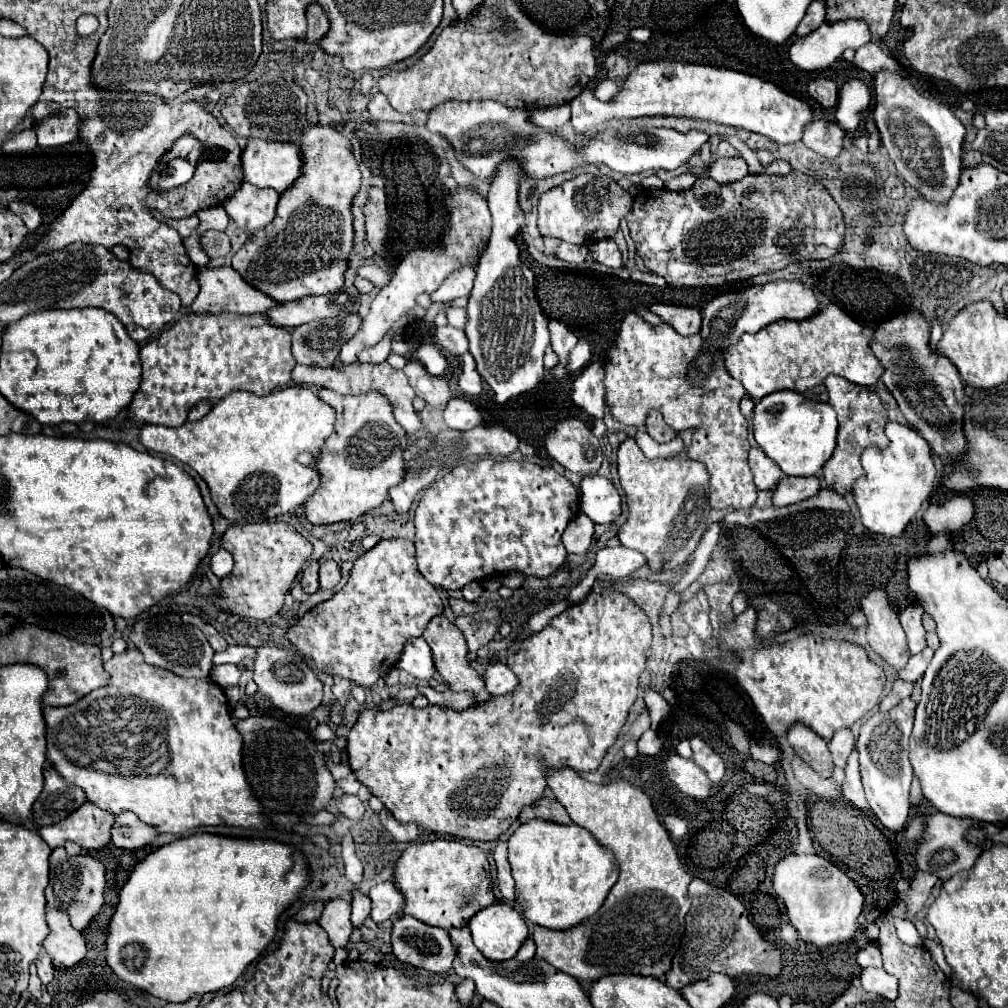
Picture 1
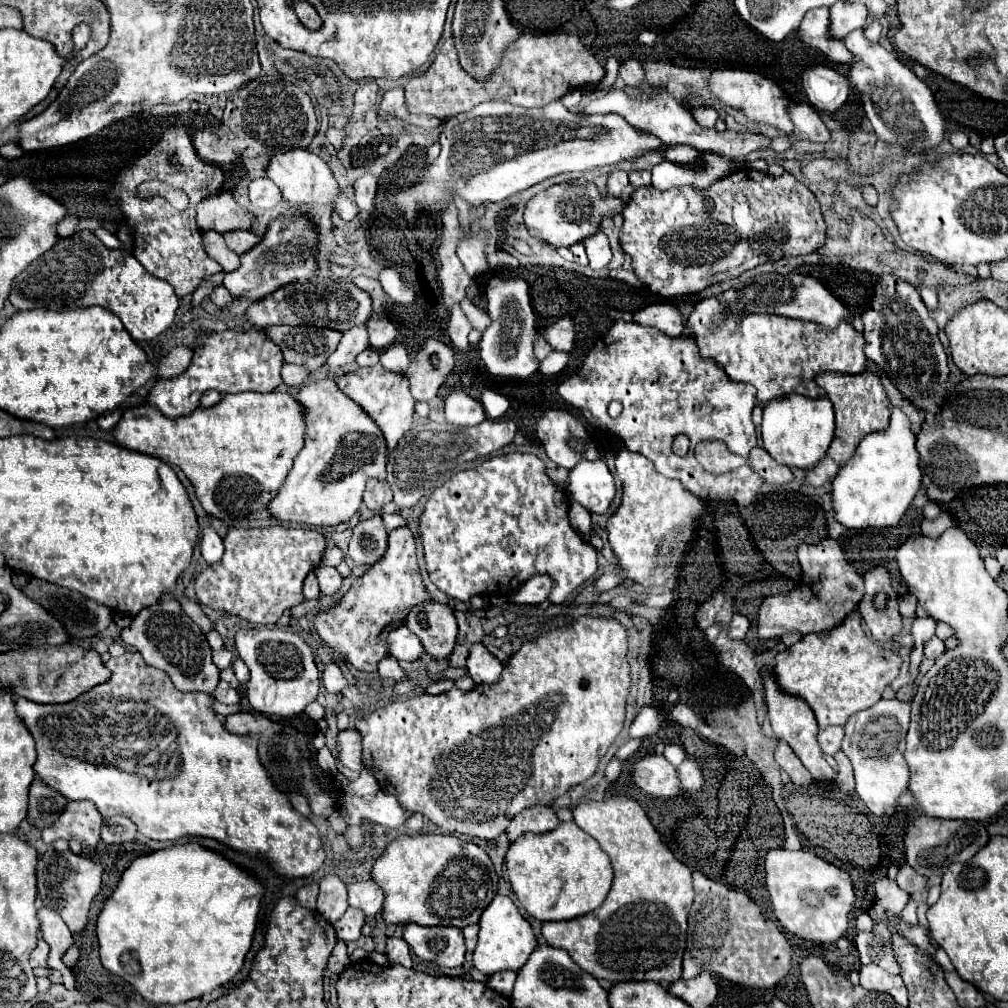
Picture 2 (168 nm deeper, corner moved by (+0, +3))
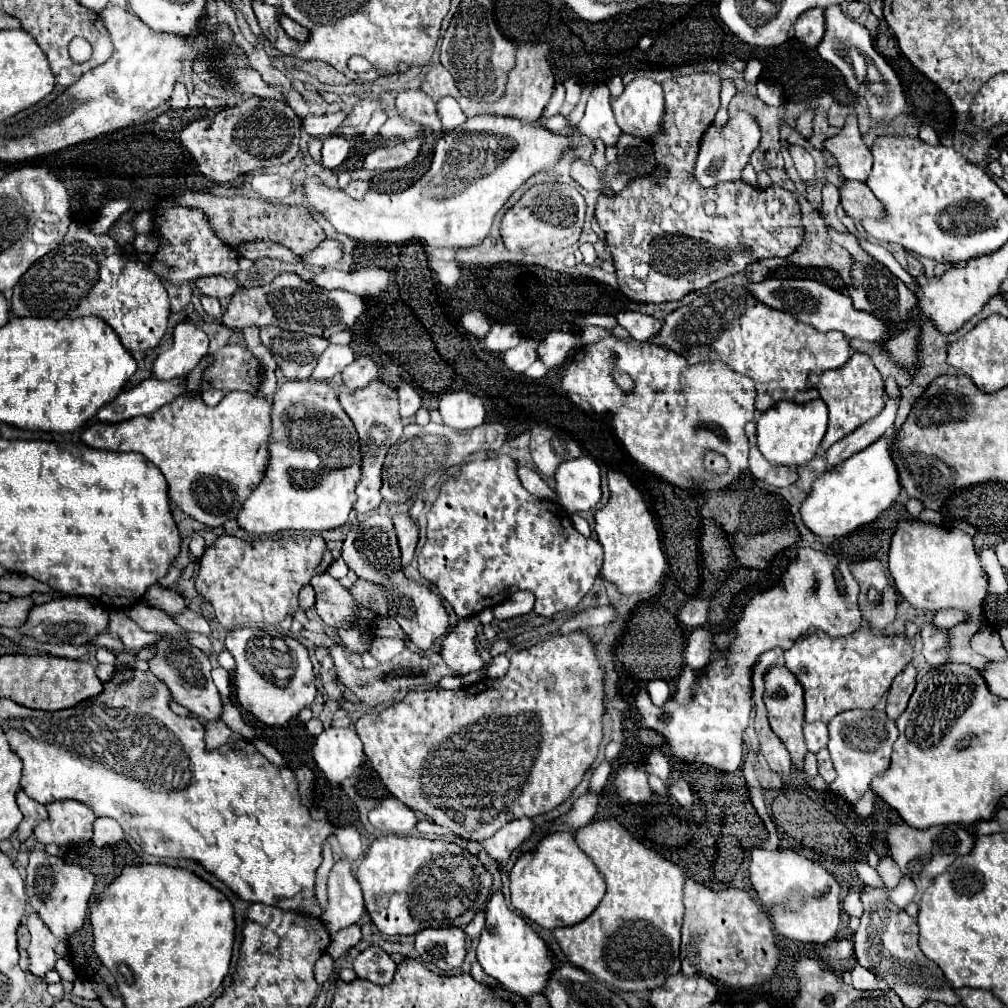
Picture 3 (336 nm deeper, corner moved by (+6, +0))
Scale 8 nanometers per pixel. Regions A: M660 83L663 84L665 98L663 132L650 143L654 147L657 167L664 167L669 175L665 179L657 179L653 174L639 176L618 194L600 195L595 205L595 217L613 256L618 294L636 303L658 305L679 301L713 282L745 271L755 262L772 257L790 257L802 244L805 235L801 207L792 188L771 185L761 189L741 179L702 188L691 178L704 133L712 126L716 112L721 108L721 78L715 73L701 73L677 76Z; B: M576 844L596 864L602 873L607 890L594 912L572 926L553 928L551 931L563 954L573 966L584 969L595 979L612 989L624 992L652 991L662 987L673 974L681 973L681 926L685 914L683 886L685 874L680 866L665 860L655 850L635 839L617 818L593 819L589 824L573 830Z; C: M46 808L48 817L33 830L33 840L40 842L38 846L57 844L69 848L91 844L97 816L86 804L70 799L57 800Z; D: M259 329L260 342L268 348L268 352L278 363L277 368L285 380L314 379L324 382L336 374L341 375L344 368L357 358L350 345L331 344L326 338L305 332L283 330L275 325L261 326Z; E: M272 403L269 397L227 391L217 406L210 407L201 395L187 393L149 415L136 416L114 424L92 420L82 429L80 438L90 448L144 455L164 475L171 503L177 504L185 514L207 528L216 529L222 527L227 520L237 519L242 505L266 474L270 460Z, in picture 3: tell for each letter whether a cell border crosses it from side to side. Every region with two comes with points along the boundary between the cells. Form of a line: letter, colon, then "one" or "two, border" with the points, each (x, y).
A: one
B: one
C: one
D: two, border (331, 344), (318, 357), (311, 371), (311, 378)
E: one

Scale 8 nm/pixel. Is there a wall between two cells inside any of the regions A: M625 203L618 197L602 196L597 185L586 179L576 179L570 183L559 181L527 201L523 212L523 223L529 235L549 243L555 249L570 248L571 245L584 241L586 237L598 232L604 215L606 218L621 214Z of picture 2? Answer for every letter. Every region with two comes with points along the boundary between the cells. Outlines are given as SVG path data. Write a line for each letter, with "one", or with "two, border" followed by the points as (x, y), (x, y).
A: one

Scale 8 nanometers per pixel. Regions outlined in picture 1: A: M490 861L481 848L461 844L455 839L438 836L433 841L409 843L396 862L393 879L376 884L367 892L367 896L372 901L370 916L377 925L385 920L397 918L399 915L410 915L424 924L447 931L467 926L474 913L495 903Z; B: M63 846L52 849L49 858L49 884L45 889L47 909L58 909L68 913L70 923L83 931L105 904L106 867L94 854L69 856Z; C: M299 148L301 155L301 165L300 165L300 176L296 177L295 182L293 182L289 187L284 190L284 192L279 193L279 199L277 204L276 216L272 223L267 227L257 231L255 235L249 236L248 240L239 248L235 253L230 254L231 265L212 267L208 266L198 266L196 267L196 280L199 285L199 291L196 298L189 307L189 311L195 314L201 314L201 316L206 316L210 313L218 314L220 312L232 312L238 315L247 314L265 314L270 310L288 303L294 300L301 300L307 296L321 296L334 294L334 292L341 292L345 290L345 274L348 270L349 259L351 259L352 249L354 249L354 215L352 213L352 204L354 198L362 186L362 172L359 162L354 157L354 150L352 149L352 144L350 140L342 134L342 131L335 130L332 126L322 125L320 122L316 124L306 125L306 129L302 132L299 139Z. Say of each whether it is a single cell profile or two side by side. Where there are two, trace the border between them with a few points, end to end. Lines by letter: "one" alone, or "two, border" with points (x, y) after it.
A: two, border (393, 878), (395, 885), (403, 893), (404, 897), (404, 903), (400, 911), (401, 914)
B: one
C: two, border (230, 266), (246, 281), (281, 304)

